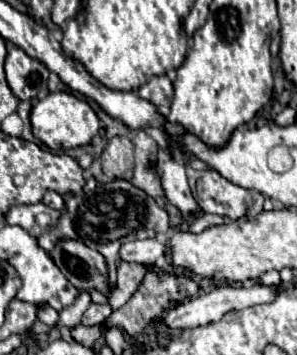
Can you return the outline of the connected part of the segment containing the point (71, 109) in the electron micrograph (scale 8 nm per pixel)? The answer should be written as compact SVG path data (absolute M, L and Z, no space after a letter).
M57 91L57 93L49 93L45 99L37 101L33 105L31 111L31 125L33 125L33 135L47 145L53 151L59 149L71 149L71 147L81 147L81 145L89 145L91 139L99 133L101 123L97 113L91 109L91 105L79 97L75 97L73 93L65 93L65 91Z

